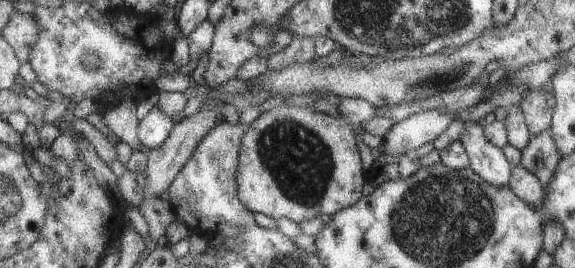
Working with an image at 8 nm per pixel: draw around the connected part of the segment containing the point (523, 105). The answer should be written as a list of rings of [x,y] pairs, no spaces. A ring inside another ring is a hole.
[[[530,88],[530,93],[521,99],[518,108],[523,115],[528,132],[536,135],[544,132],[552,124],[556,98],[551,90],[542,91],[540,88]]]

